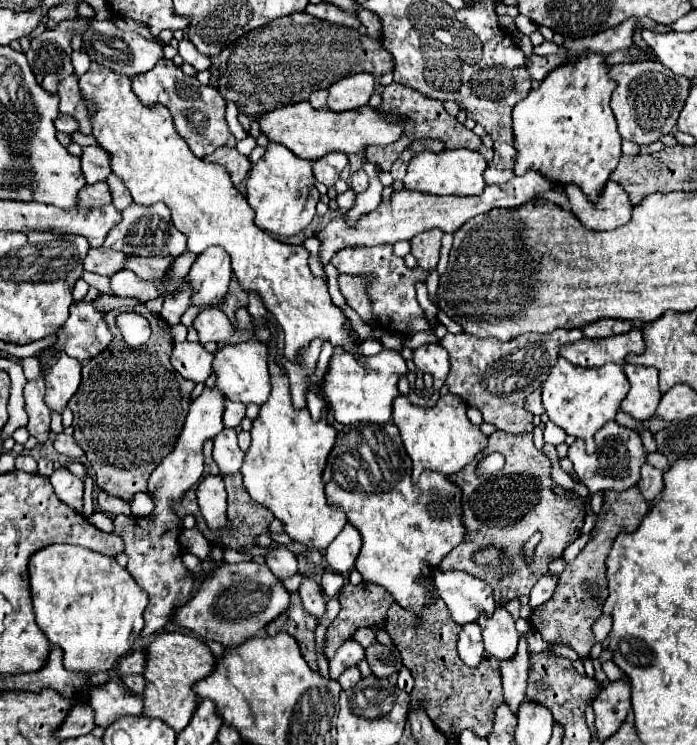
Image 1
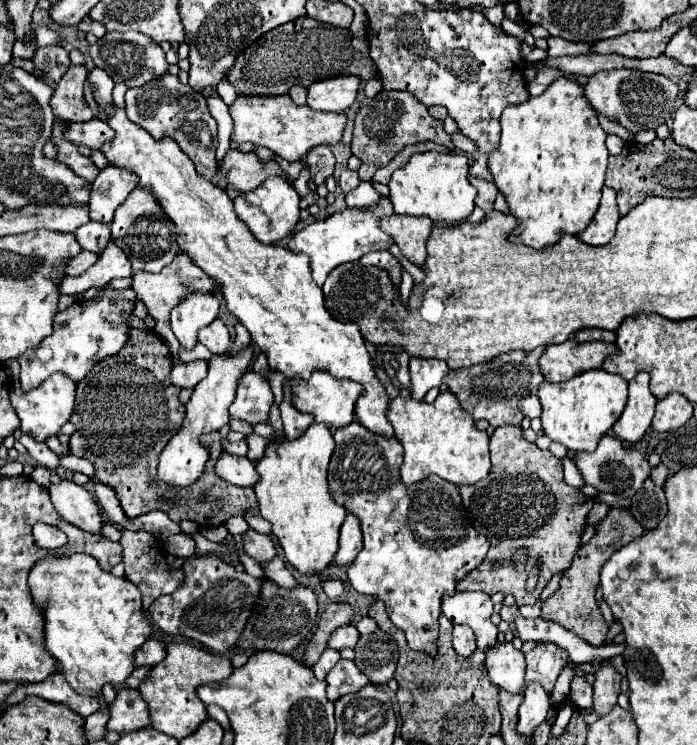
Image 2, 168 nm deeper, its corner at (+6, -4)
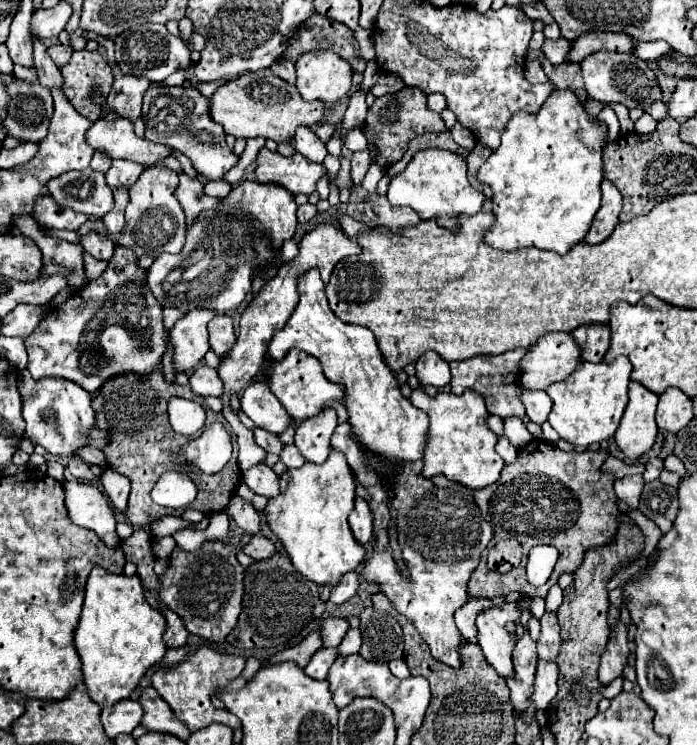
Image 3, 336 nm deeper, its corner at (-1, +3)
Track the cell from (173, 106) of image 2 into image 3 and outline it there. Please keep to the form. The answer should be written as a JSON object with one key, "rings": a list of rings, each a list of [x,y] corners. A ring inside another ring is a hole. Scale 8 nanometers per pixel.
{"rings":[[[154,83],[148,93],[144,93],[142,119],[146,123],[146,139],[152,143],[168,145],[180,153],[184,153],[194,169],[206,179],[220,179],[232,167],[238,165],[238,155],[226,145],[226,133],[210,119],[208,99],[198,89],[182,89],[182,87],[162,87]]]}

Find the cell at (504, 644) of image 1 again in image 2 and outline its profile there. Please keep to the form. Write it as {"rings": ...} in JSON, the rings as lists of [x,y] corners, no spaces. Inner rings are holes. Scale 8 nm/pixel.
{"rings":[[[505,640],[499,642],[497,648],[491,648],[485,666],[493,684],[507,692],[521,692],[525,684],[525,656],[511,642]]]}

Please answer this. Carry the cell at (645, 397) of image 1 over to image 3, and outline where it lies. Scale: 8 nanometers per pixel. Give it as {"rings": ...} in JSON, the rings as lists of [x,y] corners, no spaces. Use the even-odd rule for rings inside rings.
{"rings":[[[636,381],[630,383],[630,401],[614,433],[614,441],[622,449],[626,459],[636,461],[654,445],[658,433],[654,421],[656,405],[658,405],[658,395],[644,389],[644,385]]]}

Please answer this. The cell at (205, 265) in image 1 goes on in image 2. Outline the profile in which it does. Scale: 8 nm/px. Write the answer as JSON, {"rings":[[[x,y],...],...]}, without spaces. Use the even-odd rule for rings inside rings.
{"rings":[[[193,292],[185,298],[171,312],[171,330],[185,348],[193,348],[199,328],[217,318],[219,300],[211,292]]]}

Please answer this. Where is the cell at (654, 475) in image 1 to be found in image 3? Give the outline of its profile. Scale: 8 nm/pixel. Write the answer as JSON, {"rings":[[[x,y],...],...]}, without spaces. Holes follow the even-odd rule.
{"rings":[[[658,479],[646,483],[640,495],[638,507],[648,519],[652,519],[662,533],[668,533],[674,525],[678,513],[678,491],[670,485],[660,483]]]}

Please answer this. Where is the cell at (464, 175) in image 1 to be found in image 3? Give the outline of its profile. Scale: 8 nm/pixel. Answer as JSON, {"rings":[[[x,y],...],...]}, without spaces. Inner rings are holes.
{"rings":[[[424,149],[414,155],[410,165],[392,177],[386,193],[392,205],[412,207],[422,219],[436,219],[440,227],[454,227],[460,215],[476,215],[482,211],[484,195],[474,189],[466,177],[466,161],[458,153],[442,149]]]}

